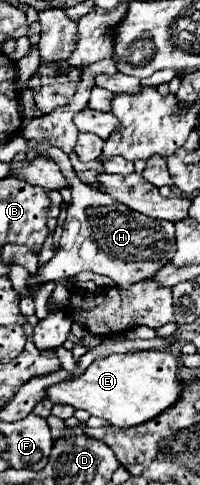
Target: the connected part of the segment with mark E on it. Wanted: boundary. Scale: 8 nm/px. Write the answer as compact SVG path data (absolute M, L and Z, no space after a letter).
M143 350L131 354L111 354L95 360L81 376L61 382L47 390L47 398L55 404L69 404L101 416L117 428L131 428L157 418L161 412L179 402L183 380L179 376L179 360L169 350Z

